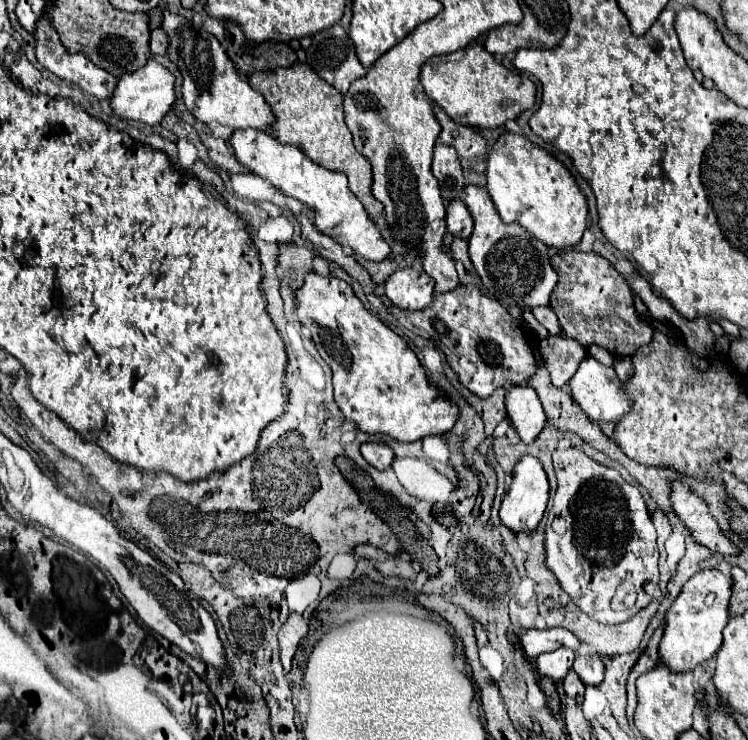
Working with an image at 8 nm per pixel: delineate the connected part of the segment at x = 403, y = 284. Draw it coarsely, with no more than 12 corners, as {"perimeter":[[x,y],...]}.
{"perimeter":[[398,269],[386,295],[402,309],[426,309],[434,279],[420,269]]}

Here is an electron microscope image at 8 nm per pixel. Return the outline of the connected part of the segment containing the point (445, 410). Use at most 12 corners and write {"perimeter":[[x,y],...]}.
{"perimeter":[[306,275],[298,319],[342,415],[420,441],[460,409],[352,287]]}

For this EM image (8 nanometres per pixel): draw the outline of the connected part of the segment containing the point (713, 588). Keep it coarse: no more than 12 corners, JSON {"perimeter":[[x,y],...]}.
{"perimeter":[[698,571],[668,609],[660,659],[692,671],[722,645],[732,577]]}

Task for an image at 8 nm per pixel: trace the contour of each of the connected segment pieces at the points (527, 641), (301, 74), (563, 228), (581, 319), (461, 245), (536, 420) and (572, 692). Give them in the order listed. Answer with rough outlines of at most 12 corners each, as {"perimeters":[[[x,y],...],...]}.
{"perimeters":[[[564,627],[528,629],[520,637],[530,659],[566,645],[572,651],[580,639]],[[306,63],[248,83],[276,115],[272,135],[346,173],[376,221],[370,161],[344,123],[342,93]],[[524,135],[490,149],[488,193],[554,249],[580,243],[586,197]],[[564,249],[550,307],[564,337],[634,355],[654,331],[626,279]],[[454,239],[450,251],[452,259],[468,269],[472,263],[468,257],[468,243]],[[528,381],[506,391],[506,411],[524,443],[546,423]],[[576,671],[564,679],[564,691],[576,705],[584,701],[584,685]]]}

